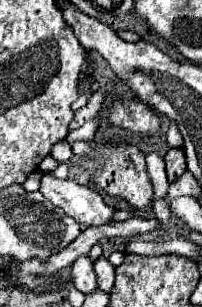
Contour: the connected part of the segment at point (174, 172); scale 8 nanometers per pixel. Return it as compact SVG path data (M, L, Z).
M170 149L168 155L164 157L166 161L166 173L168 173L168 181L174 183L176 179L182 177L182 173L186 171L186 161L184 161L184 151L182 149Z

